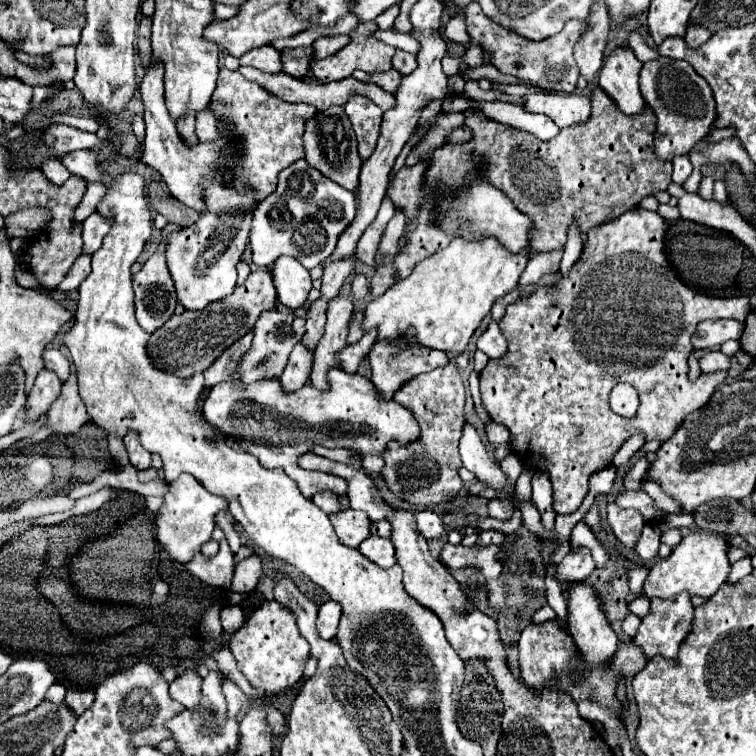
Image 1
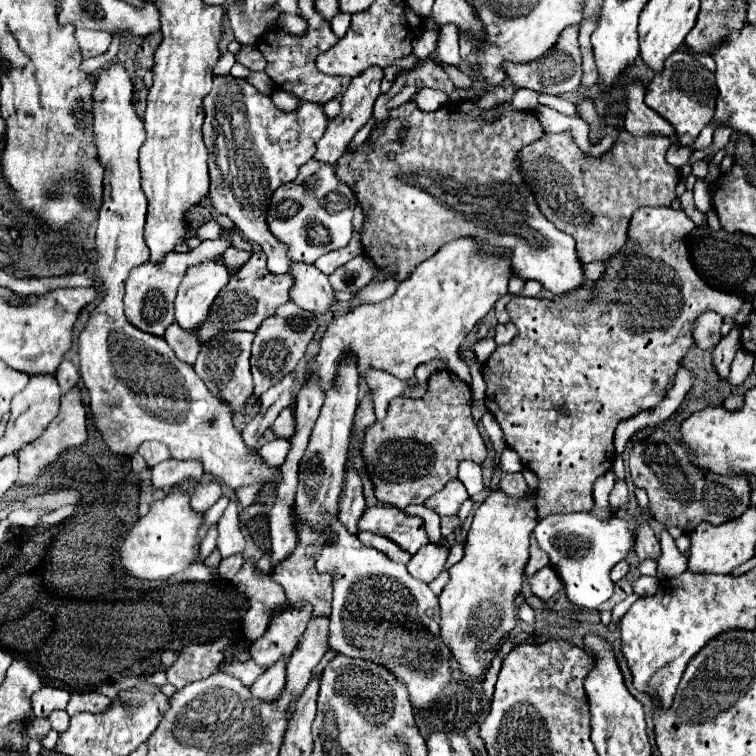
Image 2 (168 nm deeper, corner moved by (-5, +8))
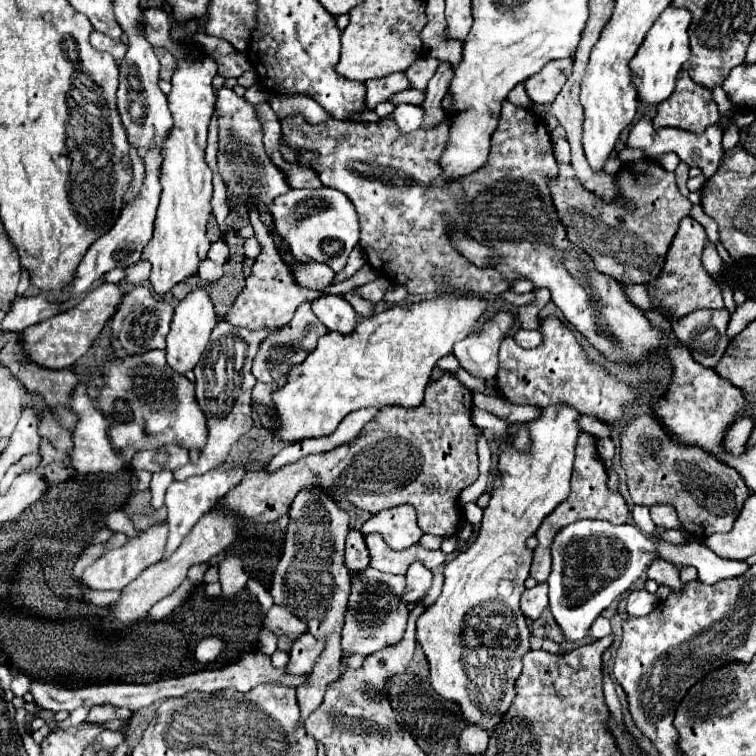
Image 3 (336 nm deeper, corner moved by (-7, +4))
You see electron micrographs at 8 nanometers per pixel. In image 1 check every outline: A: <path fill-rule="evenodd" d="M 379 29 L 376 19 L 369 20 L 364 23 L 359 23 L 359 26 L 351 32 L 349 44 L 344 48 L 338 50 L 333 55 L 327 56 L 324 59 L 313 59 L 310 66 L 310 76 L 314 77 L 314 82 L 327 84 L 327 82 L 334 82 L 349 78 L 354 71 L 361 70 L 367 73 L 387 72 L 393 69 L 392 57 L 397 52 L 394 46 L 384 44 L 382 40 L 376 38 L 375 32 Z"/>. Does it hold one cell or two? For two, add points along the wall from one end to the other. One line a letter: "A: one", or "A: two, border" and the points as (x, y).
A: one

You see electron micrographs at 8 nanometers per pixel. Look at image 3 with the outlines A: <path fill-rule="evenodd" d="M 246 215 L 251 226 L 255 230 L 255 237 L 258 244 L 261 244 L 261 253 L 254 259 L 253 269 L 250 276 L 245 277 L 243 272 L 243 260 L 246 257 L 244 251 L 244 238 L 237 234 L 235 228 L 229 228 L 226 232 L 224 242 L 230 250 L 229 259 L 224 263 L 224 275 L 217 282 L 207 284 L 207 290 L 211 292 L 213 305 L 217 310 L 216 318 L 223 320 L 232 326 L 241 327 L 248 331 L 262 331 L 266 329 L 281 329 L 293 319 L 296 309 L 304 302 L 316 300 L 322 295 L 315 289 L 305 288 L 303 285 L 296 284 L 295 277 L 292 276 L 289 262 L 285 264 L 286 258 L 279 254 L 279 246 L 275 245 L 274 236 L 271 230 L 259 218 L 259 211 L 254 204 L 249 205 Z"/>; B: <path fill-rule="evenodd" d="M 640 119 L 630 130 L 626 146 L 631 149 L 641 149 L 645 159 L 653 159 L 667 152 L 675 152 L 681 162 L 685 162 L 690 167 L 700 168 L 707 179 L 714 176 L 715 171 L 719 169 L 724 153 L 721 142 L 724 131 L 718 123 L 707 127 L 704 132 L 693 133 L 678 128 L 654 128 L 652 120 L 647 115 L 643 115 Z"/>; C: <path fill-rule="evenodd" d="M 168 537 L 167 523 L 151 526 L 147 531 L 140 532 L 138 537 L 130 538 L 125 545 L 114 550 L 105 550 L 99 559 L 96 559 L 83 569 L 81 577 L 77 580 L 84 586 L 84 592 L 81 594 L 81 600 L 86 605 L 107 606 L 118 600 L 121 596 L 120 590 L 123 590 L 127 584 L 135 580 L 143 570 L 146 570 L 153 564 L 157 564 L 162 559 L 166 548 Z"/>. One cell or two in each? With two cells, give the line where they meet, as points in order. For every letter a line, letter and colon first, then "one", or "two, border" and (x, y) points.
A: two, border (246, 278), (243, 288), (235, 297), (234, 302), (227, 310), (227, 314)
B: one
C: two, border (84, 589), (112, 589), (119, 591)

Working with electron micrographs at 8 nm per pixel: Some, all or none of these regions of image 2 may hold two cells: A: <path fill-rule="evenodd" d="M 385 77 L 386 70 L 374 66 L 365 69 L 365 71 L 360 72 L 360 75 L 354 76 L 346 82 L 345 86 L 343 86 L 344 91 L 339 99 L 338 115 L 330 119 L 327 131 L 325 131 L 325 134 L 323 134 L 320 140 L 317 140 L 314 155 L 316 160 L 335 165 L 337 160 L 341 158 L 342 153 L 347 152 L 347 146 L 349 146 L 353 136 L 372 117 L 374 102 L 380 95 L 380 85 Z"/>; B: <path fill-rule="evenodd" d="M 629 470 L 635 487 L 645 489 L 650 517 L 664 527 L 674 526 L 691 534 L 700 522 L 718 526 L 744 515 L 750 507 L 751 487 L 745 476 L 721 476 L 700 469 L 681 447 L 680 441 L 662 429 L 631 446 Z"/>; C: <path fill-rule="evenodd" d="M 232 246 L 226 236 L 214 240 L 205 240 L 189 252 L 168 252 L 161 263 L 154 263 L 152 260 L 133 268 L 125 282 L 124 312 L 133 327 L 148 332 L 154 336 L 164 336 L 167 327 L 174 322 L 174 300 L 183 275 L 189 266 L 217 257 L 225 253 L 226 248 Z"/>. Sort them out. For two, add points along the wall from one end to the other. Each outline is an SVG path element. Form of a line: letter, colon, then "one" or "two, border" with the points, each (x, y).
A: one
B: one
C: one

